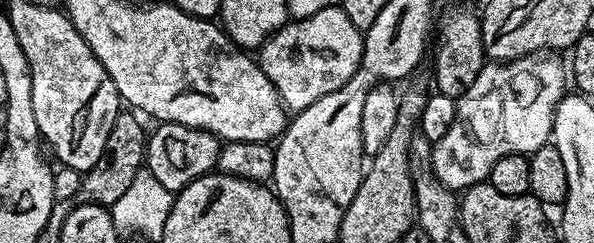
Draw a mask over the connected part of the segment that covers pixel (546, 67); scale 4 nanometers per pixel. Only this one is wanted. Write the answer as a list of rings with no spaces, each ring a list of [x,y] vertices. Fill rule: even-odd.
[[[533,55],[519,57],[513,61],[485,64],[474,83],[471,83],[458,98],[450,131],[446,131],[446,135],[442,135],[442,139],[438,139],[431,146],[430,170],[437,181],[453,191],[463,191],[472,185],[487,182],[490,171],[494,163],[498,163],[498,159],[519,153],[531,155],[543,145],[549,144],[552,136],[552,113],[556,104],[566,95],[565,66],[563,69],[552,57],[555,56]]]

